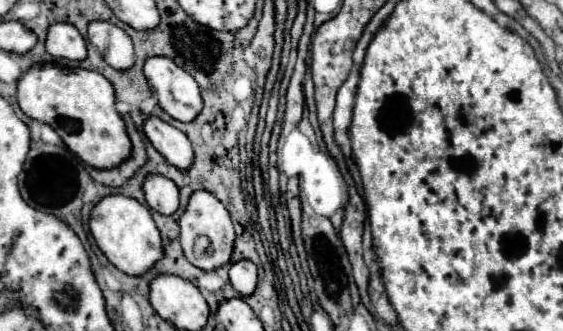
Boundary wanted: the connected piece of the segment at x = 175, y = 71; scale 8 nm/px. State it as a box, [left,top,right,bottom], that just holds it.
[144,56,202,122]

